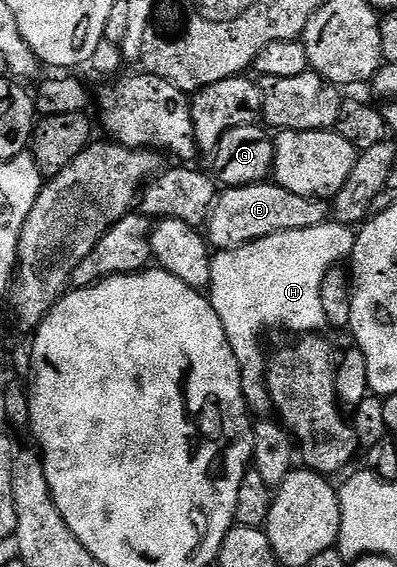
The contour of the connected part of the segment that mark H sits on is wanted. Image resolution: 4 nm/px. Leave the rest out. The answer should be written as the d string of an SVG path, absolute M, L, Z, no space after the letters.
M328 219L317 227L265 235L265 239L250 241L236 249L220 249L212 256L209 300L213 311L217 311L217 319L221 319L221 327L225 327L229 347L233 347L233 355L241 371L241 387L247 408L252 414L267 415L273 409L267 386L268 358L265 353L263 357L263 336L270 329L288 329L295 333L291 335L315 335L322 330L319 328L327 325L325 307L321 307L321 279L325 279L328 271L342 262L339 261L342 257L343 260L350 258L355 246L355 235L356 230L352 226Z

